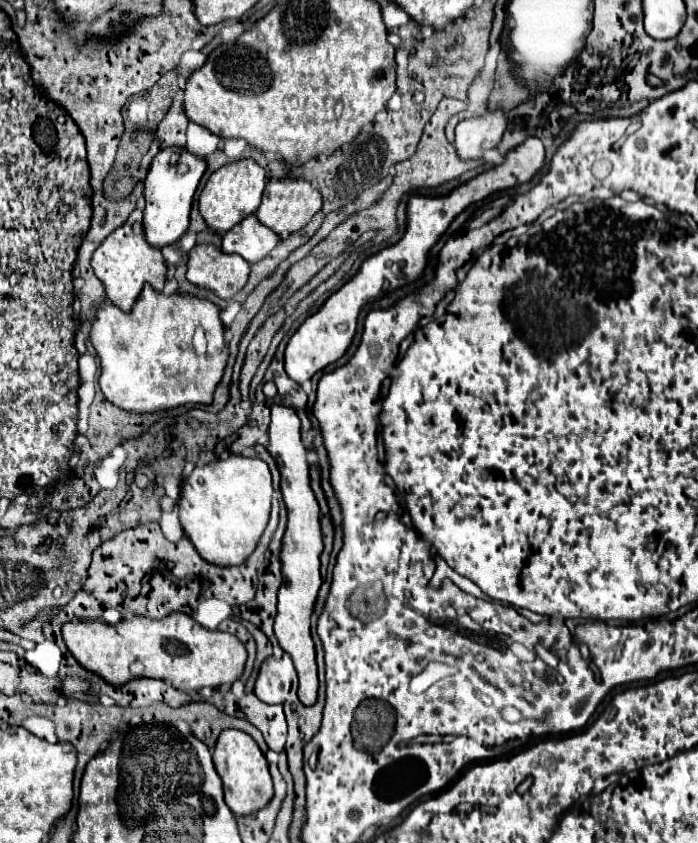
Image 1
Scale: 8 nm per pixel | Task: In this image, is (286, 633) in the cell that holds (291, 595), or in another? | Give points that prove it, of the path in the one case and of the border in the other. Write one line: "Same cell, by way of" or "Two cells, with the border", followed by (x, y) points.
Same cell, by way of (287, 614)

